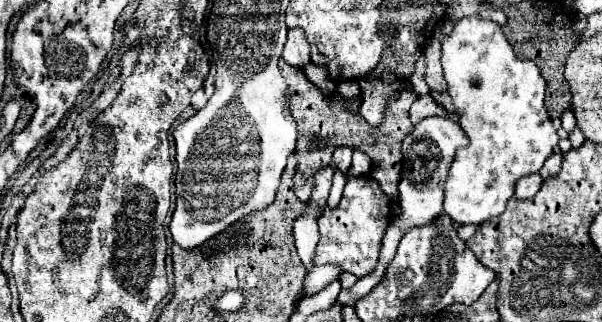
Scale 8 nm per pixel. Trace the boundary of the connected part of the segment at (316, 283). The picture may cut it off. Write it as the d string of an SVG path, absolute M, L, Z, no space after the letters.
M328 264L328 266L316 266L306 278L304 278L304 286L302 286L302 292L300 292L300 298L306 298L306 296L314 296L316 292L320 292L322 288L326 288L330 282L338 280L340 274L344 270L336 264Z

